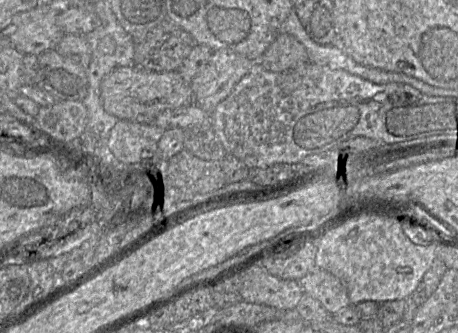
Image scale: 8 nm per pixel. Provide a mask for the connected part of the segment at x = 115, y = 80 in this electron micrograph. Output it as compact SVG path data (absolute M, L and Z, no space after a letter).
M117 67L110 71L101 81L101 103L104 110L118 119L153 124L156 117L168 109L176 109L194 103L190 81L186 81L178 71L155 72L141 67Z

